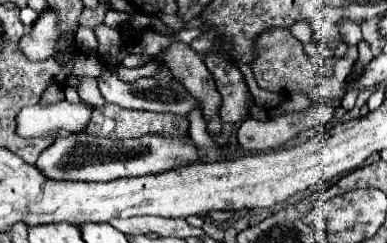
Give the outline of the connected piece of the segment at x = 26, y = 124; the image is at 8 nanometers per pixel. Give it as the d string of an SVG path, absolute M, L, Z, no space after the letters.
M67 100L51 106L27 106L17 114L17 134L23 138L45 136L51 130L59 134L81 132L91 118L91 108L81 104L69 104Z

